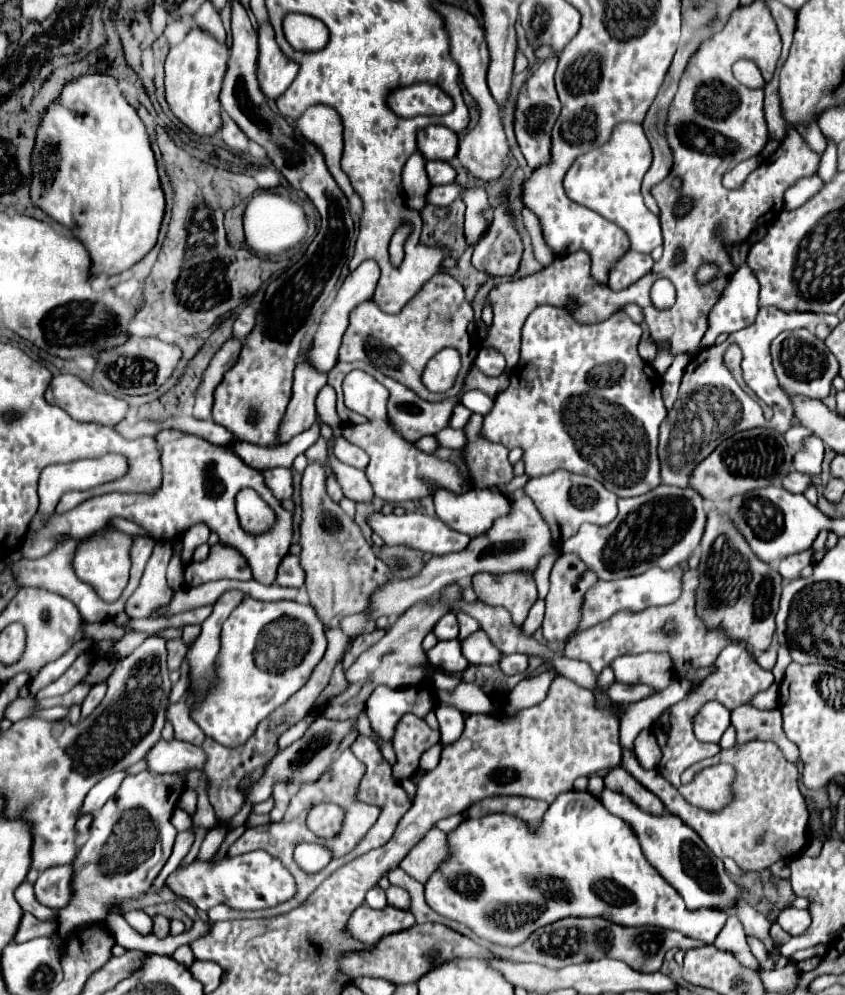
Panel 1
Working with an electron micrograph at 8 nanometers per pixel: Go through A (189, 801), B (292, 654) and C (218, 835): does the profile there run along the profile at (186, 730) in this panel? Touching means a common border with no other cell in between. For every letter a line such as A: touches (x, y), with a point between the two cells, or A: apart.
A: apart
B: touches (196, 723)
C: apart

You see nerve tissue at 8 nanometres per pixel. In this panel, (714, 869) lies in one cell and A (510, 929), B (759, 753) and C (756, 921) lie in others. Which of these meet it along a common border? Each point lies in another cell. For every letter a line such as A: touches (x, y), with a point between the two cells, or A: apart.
A: touches (654, 866)
B: touches (695, 832)
C: touches (733, 904)

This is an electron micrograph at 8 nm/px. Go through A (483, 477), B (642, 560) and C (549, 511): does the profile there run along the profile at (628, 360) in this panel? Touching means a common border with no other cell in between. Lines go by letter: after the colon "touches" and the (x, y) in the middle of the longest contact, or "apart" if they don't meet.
A: touches (489, 439)
B: touches (640, 495)
C: touches (581, 474)

